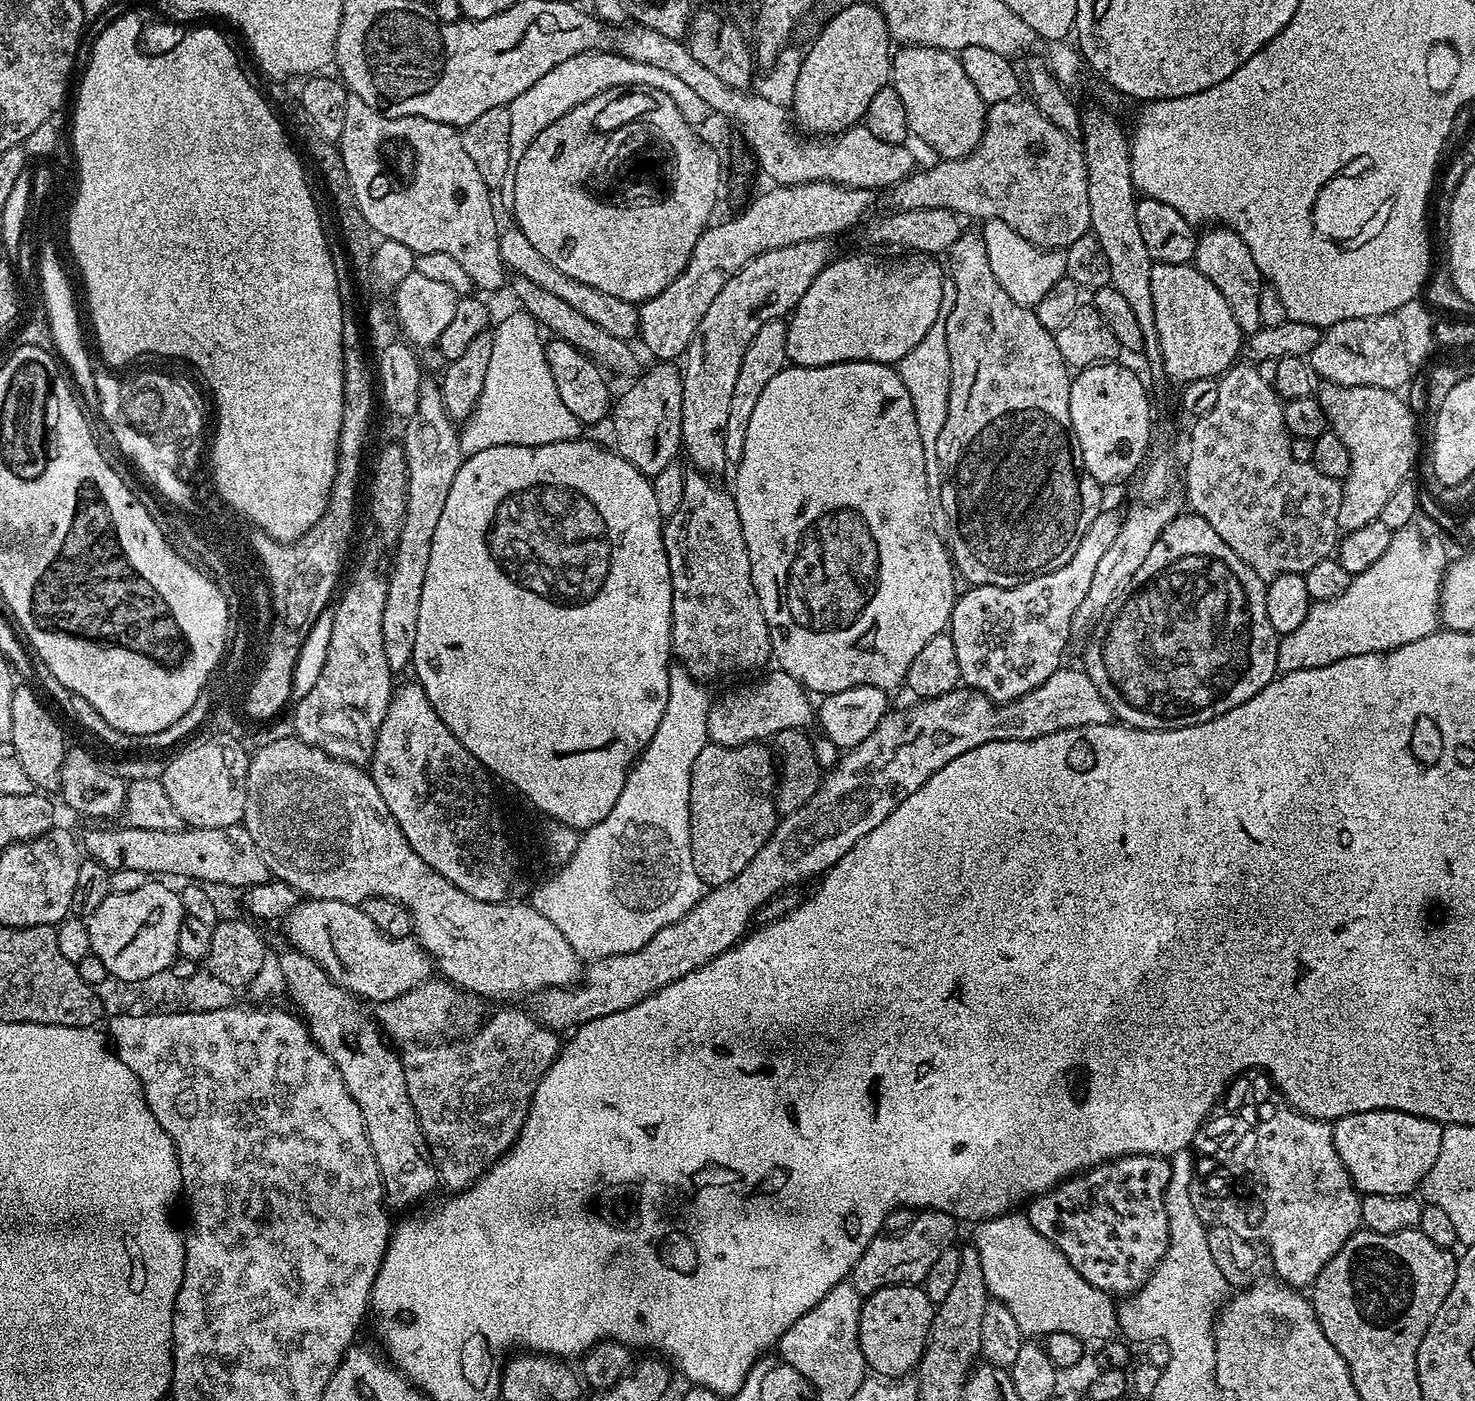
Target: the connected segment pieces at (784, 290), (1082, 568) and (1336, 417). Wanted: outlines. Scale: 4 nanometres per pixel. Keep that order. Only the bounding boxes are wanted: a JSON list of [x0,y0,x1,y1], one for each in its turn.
[[681,239,834,474],[950,509,1123,704],[1317,382,1418,533]]

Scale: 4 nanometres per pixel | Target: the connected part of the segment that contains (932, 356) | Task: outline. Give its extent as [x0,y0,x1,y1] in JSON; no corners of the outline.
[898,318,950,498]

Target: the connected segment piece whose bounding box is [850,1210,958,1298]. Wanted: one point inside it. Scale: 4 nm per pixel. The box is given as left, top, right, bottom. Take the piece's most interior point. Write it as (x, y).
(905, 1258)

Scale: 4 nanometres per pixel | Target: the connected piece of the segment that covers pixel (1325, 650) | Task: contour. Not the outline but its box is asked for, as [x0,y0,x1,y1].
[1277,526,1450,673]

